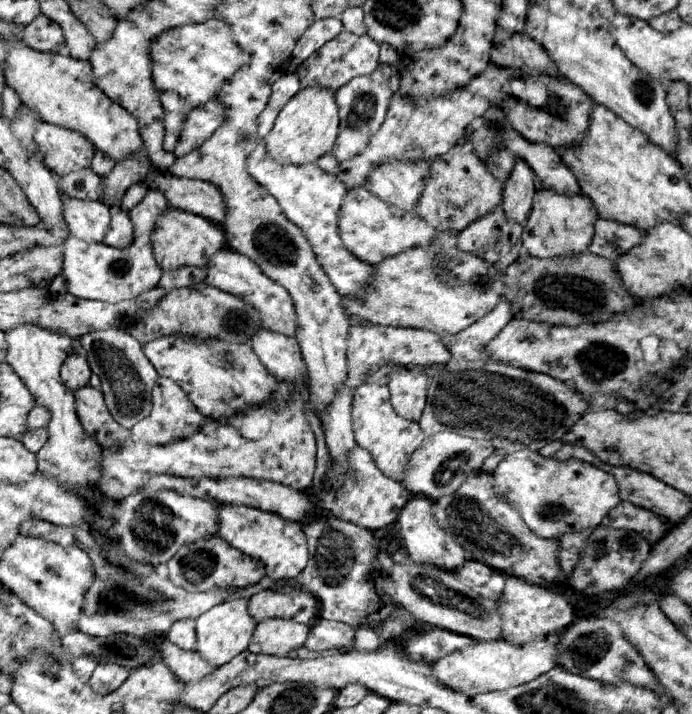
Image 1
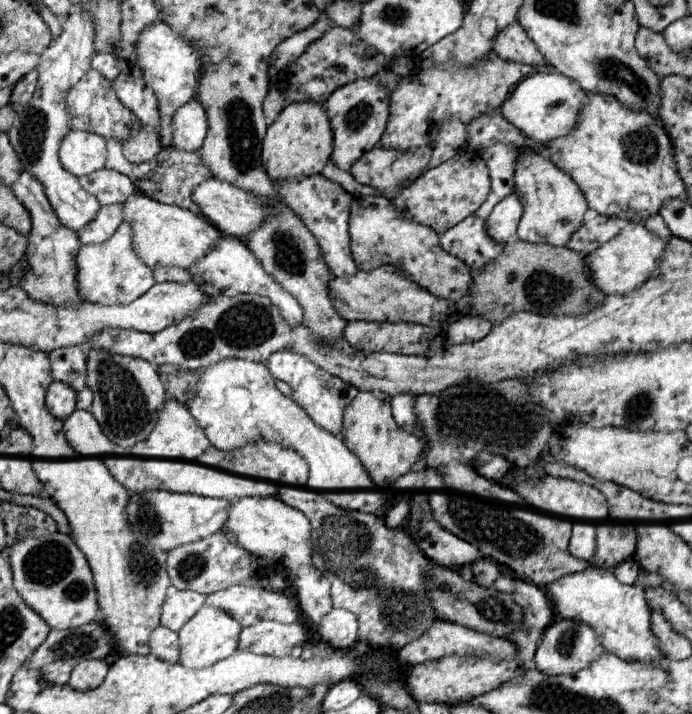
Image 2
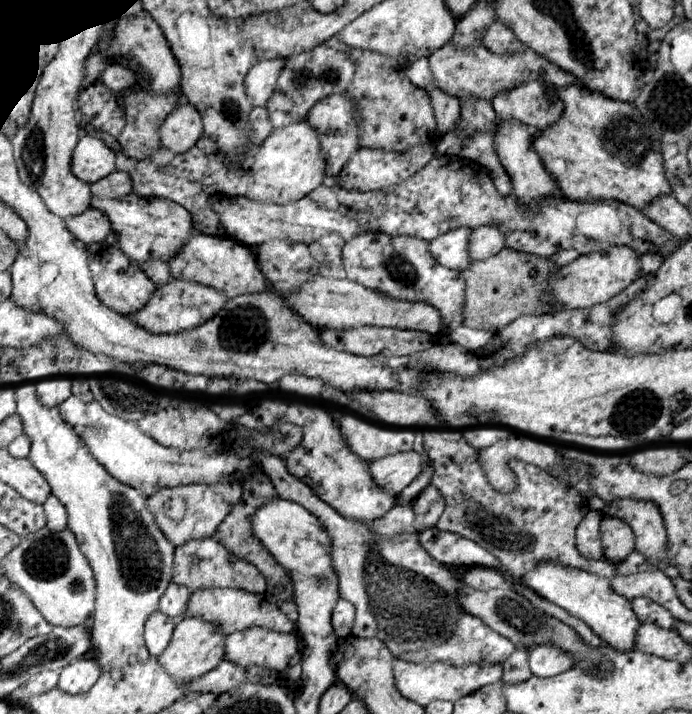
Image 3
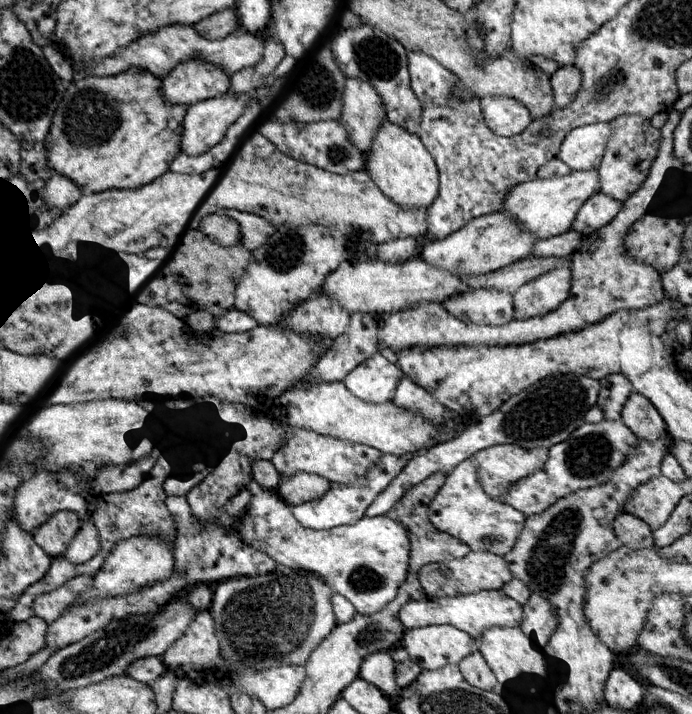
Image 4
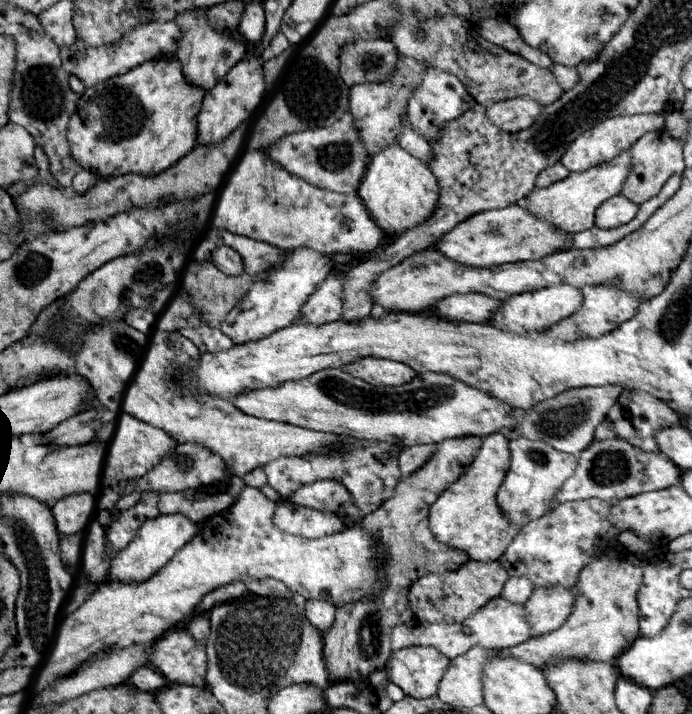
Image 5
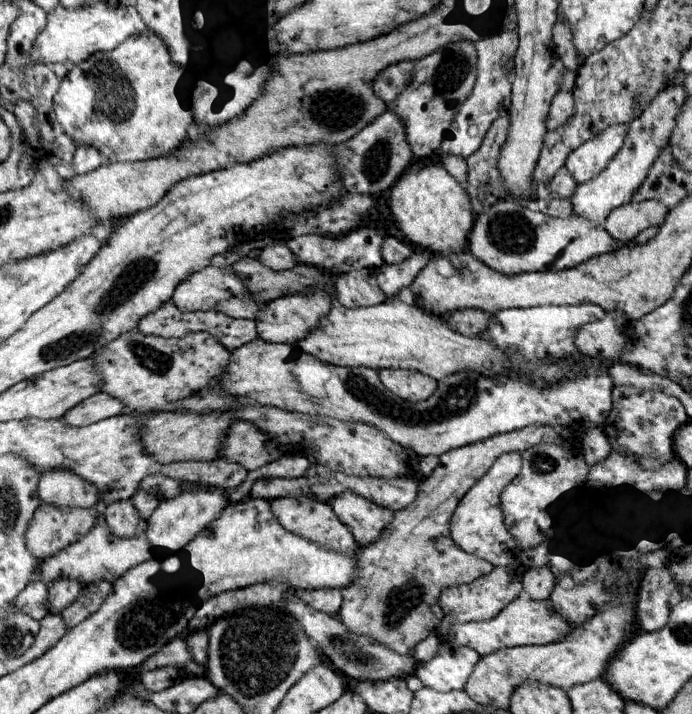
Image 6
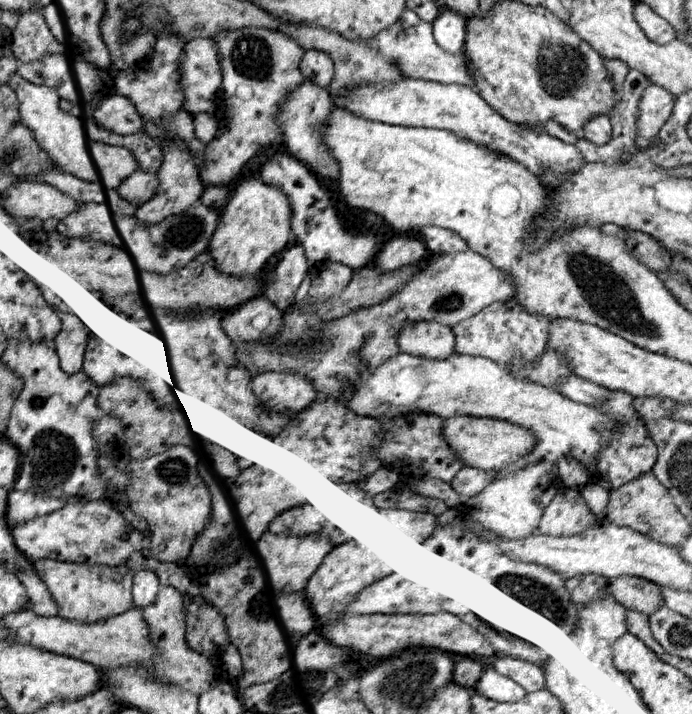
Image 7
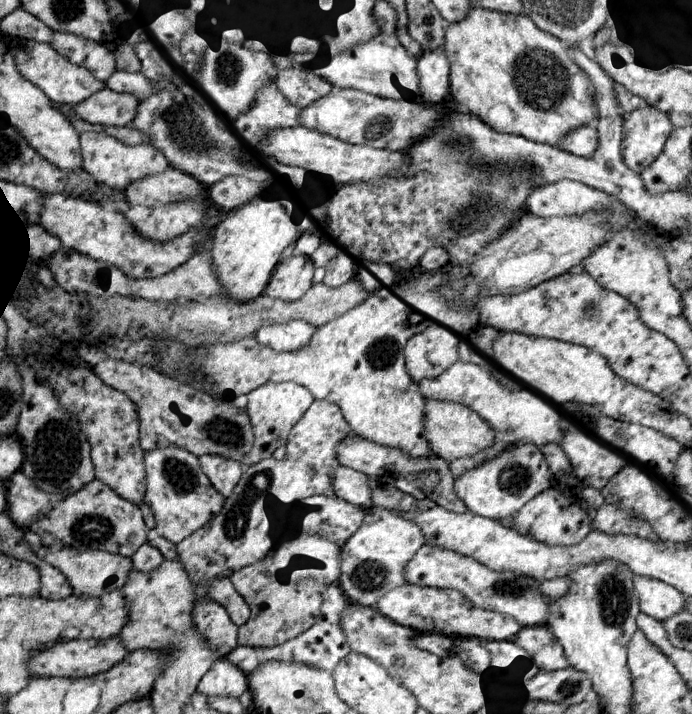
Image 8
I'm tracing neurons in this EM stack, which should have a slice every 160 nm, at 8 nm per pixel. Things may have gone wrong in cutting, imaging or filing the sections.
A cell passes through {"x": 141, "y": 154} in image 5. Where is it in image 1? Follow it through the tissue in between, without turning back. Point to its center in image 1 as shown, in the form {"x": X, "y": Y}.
{"x": 628, "y": 178}

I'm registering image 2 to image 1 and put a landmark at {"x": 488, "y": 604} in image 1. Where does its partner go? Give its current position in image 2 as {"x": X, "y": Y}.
{"x": 487, "y": 596}

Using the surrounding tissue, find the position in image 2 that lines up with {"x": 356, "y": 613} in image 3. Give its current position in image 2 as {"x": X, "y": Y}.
{"x": 356, "y": 618}

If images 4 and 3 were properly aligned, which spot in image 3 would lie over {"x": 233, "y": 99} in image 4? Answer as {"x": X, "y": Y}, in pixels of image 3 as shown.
{"x": 475, "y": 105}

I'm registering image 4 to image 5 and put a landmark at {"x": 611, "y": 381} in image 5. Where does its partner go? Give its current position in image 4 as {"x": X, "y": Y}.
{"x": 593, "y": 372}

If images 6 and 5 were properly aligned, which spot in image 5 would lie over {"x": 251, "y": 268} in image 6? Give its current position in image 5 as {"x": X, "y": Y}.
{"x": 224, "y": 279}

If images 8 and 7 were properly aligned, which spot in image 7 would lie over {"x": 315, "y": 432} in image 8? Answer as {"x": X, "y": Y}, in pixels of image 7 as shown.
{"x": 309, "y": 427}

